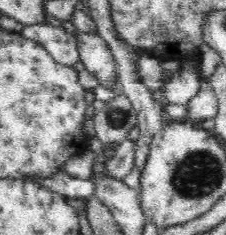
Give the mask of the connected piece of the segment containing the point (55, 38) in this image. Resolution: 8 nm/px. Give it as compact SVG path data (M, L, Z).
M48 23L28 25L19 35L41 44L58 64L72 68L80 60L77 40L61 26Z

